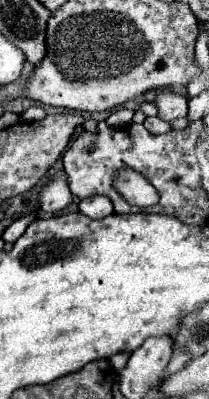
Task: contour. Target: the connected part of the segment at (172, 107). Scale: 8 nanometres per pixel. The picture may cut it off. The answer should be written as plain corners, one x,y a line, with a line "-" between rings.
162,92
154,100
158,108
158,116
166,122
172,122
176,118
182,118
188,114
188,98
176,92

